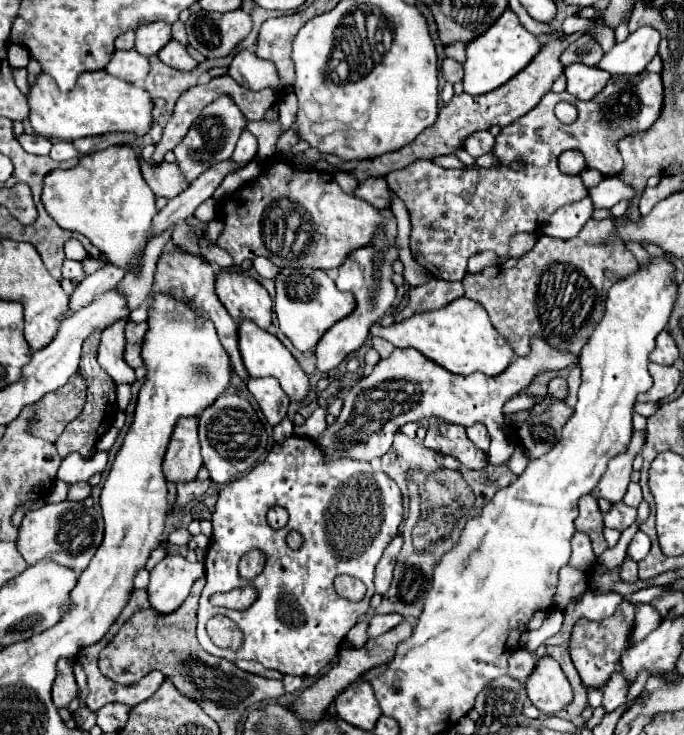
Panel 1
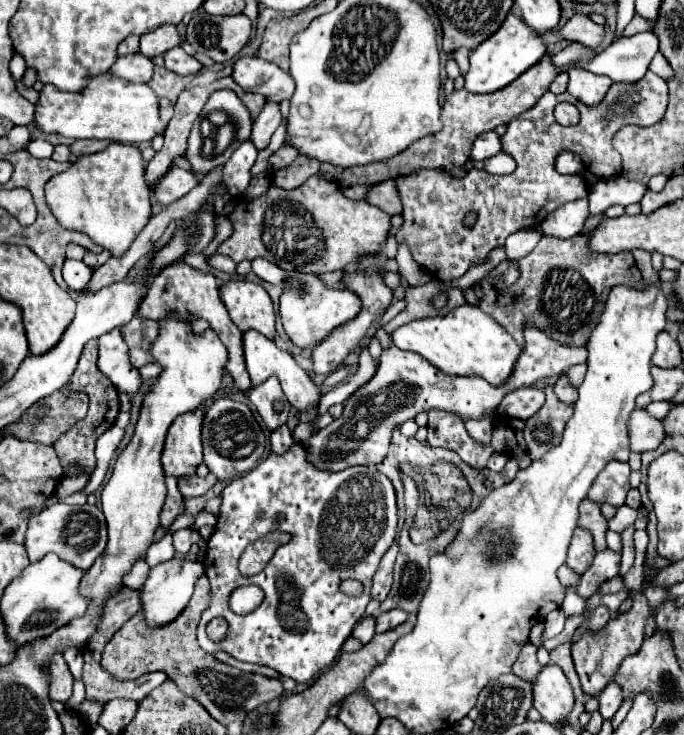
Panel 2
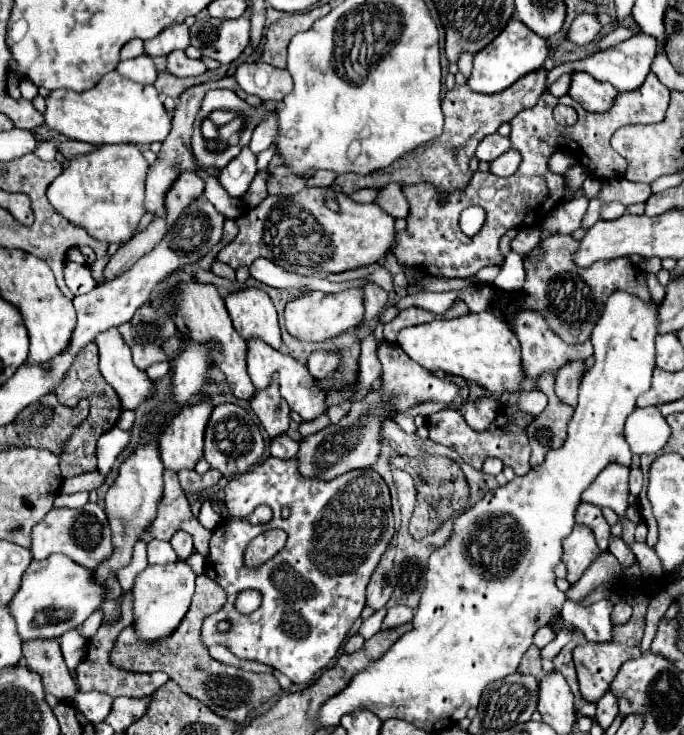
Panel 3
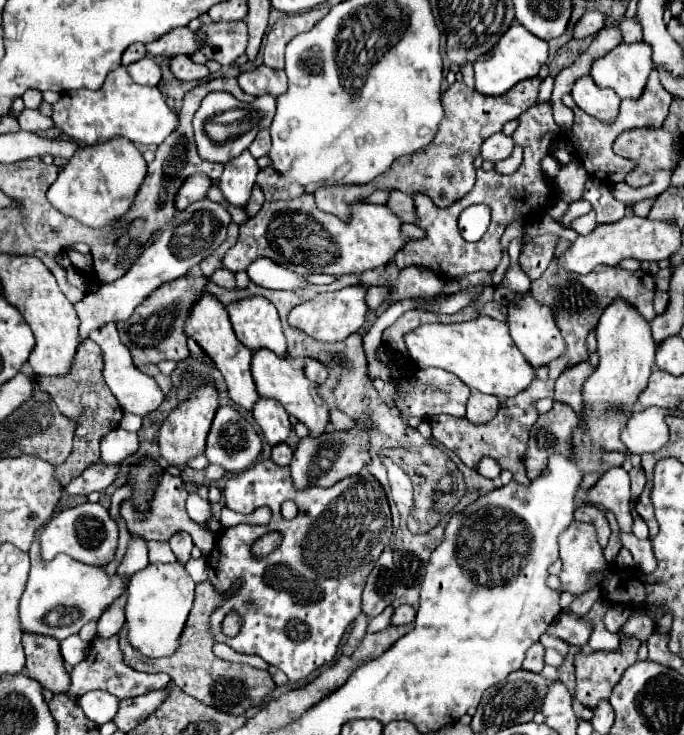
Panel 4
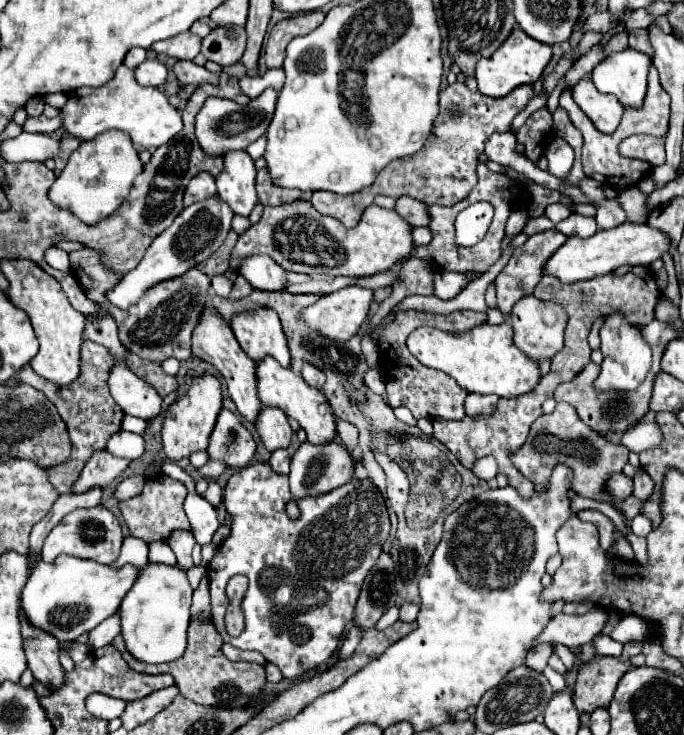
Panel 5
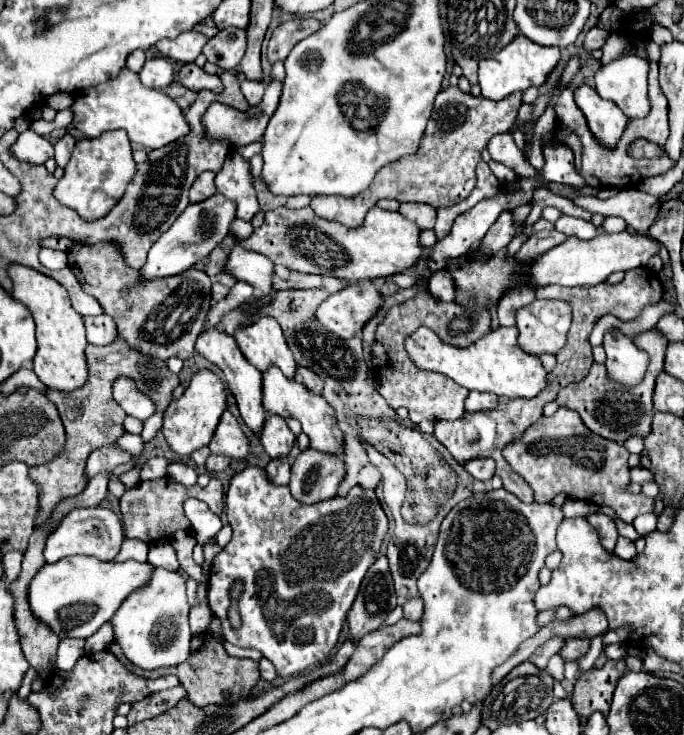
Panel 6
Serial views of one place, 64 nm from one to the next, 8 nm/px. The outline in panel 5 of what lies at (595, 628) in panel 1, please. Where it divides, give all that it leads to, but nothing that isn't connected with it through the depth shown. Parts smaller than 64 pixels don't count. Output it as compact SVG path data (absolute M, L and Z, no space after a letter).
M626 642L624 650L620 656L594 656L588 662L580 662L578 664L578 678L576 678L576 686L574 686L574 704L580 712L594 712L596 708L604 706L608 708L610 700L612 700L612 692L616 690L620 678L624 676L624 672L628 672L630 658L642 652L642 642Z

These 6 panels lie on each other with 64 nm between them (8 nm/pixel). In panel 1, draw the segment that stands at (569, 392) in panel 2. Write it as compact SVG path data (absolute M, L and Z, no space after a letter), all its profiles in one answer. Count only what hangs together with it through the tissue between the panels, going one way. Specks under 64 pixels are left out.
M552 378L552 380L548 382L548 386L546 386L546 392L548 392L548 396L554 396L554 398L558 398L558 400L566 398L566 392L568 392L566 380L564 380L564 378Z

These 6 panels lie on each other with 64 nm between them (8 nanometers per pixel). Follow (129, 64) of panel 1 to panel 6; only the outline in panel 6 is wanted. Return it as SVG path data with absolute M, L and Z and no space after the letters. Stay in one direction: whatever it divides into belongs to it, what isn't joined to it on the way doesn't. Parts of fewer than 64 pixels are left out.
M166 58L146 60L144 68L140 70L140 82L146 88L166 88L172 80L174 80L174 68Z

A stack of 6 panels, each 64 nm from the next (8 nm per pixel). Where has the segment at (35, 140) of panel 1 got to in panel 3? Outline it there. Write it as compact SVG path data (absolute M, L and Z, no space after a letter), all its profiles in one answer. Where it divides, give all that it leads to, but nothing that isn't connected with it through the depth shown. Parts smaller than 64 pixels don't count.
M40 140L40 142L36 144L34 154L43 161L54 160L54 156L56 156L56 146L54 146L50 140Z

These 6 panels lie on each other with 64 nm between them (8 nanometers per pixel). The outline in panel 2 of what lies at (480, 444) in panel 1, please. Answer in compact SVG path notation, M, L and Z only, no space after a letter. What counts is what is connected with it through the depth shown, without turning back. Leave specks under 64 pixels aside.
M466 420L466 430L476 442L484 446L492 440L492 424L488 424L488 420Z

